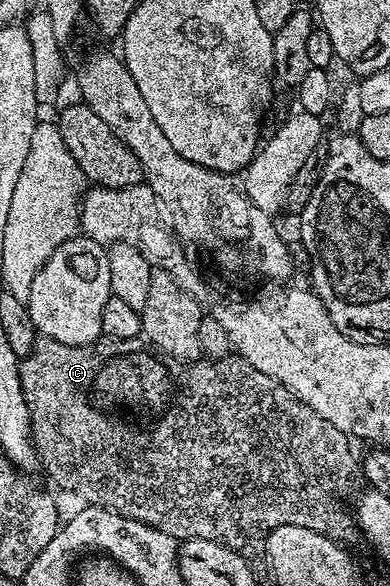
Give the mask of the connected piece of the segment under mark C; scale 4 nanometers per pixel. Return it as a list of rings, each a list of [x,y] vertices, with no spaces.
[[[39,336],[35,339],[35,347],[31,349],[31,353],[19,363],[21,388],[29,404],[31,438],[35,442],[37,458],[41,466],[47,469],[48,476],[61,489],[68,490],[71,494],[80,494],[84,503],[105,506],[108,510],[115,510],[127,518],[149,524],[177,540],[200,538],[216,542],[217,539],[223,538],[221,544],[225,544],[231,550],[239,546],[243,538],[251,538],[251,534],[259,534],[259,530],[267,530],[267,526],[275,527],[275,522],[281,522],[284,526],[304,526],[327,535],[331,530],[331,520],[350,520],[352,515],[348,507],[343,507],[342,498],[350,499],[356,493],[355,474],[357,478],[361,470],[360,463],[357,458],[355,462],[355,454],[351,451],[352,439],[345,432],[333,428],[329,420],[317,416],[317,412],[313,412],[313,408],[309,408],[309,404],[302,402],[292,390],[287,390],[273,376],[257,372],[253,364],[238,356],[184,364],[179,360],[164,360],[150,349],[147,351],[131,348],[131,342],[118,342],[112,338],[103,338],[84,346],[70,346],[52,338]]]

